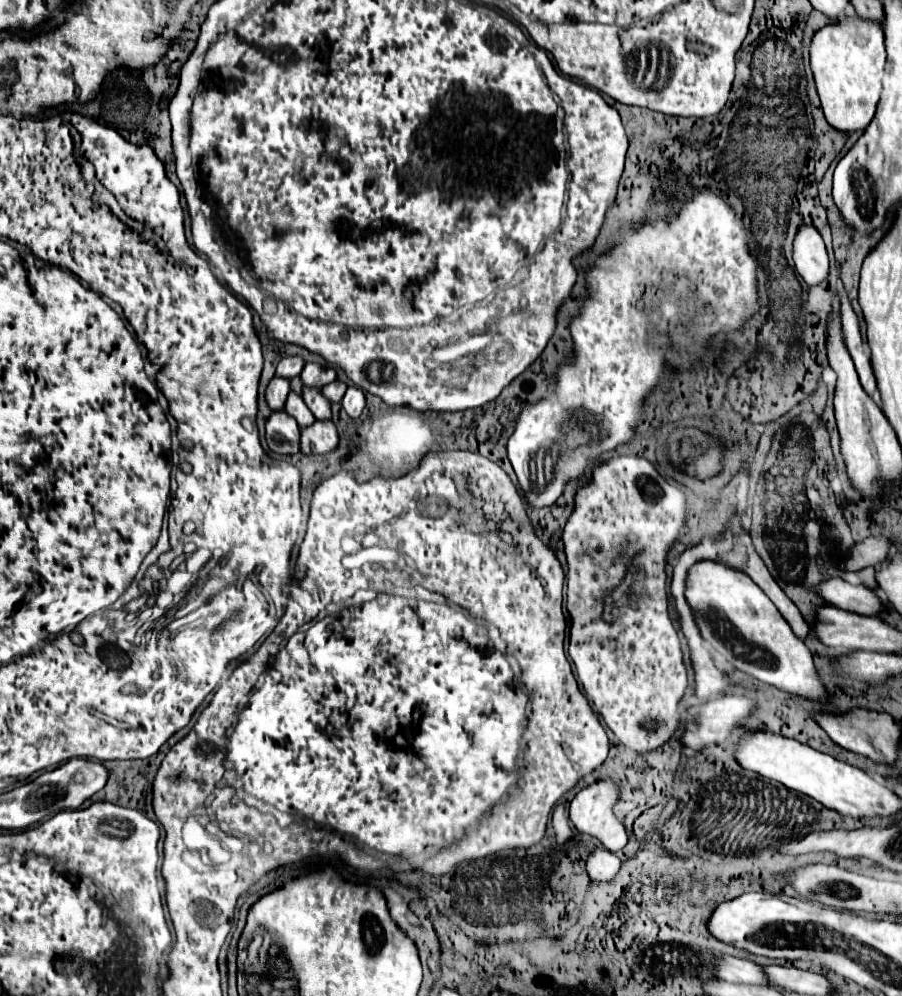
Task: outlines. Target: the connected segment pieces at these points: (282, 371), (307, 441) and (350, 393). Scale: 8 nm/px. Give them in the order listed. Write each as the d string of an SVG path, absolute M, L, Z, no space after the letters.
M299 355L283 357L283 359L279 361L279 365L277 365L277 373L275 373L275 375L285 377L285 379L293 379L293 377L297 377L297 375L301 373L303 365L305 365L305 361L303 361L303 357L299 357Z
M315 421L301 429L301 451L303 453L329 453L337 447L339 437L333 421Z
M353 385L347 387L341 405L349 413L349 417L353 417L353 419L359 417L361 411L363 411L363 407L365 407L365 395L363 395L363 391L357 389L357 387L353 387Z

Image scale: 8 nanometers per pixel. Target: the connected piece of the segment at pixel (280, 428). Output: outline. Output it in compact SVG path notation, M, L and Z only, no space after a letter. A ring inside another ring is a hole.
M273 411L267 419L267 445L275 453L293 455L299 451L299 425L285 411Z

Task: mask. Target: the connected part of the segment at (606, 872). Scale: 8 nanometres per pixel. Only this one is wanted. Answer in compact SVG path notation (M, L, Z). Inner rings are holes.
M595 851L589 855L587 873L597 883L611 883L621 869L621 861L611 851Z

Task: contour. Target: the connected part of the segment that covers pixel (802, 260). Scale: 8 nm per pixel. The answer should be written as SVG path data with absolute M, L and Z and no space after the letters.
M803 227L793 243L793 261L797 273L809 287L821 285L829 277L829 255L817 229Z

